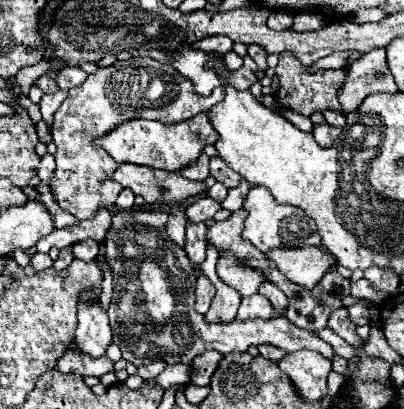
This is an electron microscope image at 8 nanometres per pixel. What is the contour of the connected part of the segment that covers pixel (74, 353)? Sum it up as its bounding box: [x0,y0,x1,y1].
[57,347,113,377]

